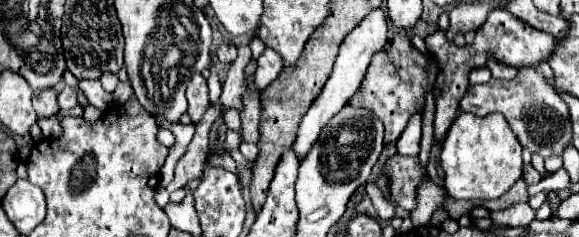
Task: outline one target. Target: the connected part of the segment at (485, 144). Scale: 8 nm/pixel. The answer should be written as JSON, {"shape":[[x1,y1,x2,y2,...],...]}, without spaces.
{"shape":[[459,113,457,121,447,131,441,145,441,167,445,171,445,189,453,199,499,199,511,189,515,181,521,179,523,159,521,145,501,113,493,115,473,115]]}

